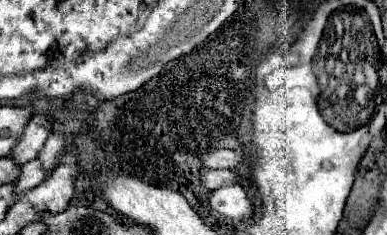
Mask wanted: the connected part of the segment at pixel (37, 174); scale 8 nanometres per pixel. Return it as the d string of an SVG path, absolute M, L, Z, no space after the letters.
M38 159L22 165L22 173L20 173L20 177L16 179L16 193L22 195L24 191L34 189L34 187L40 185L48 175L50 175L50 171L46 173L46 171L42 169L42 163L40 163Z

